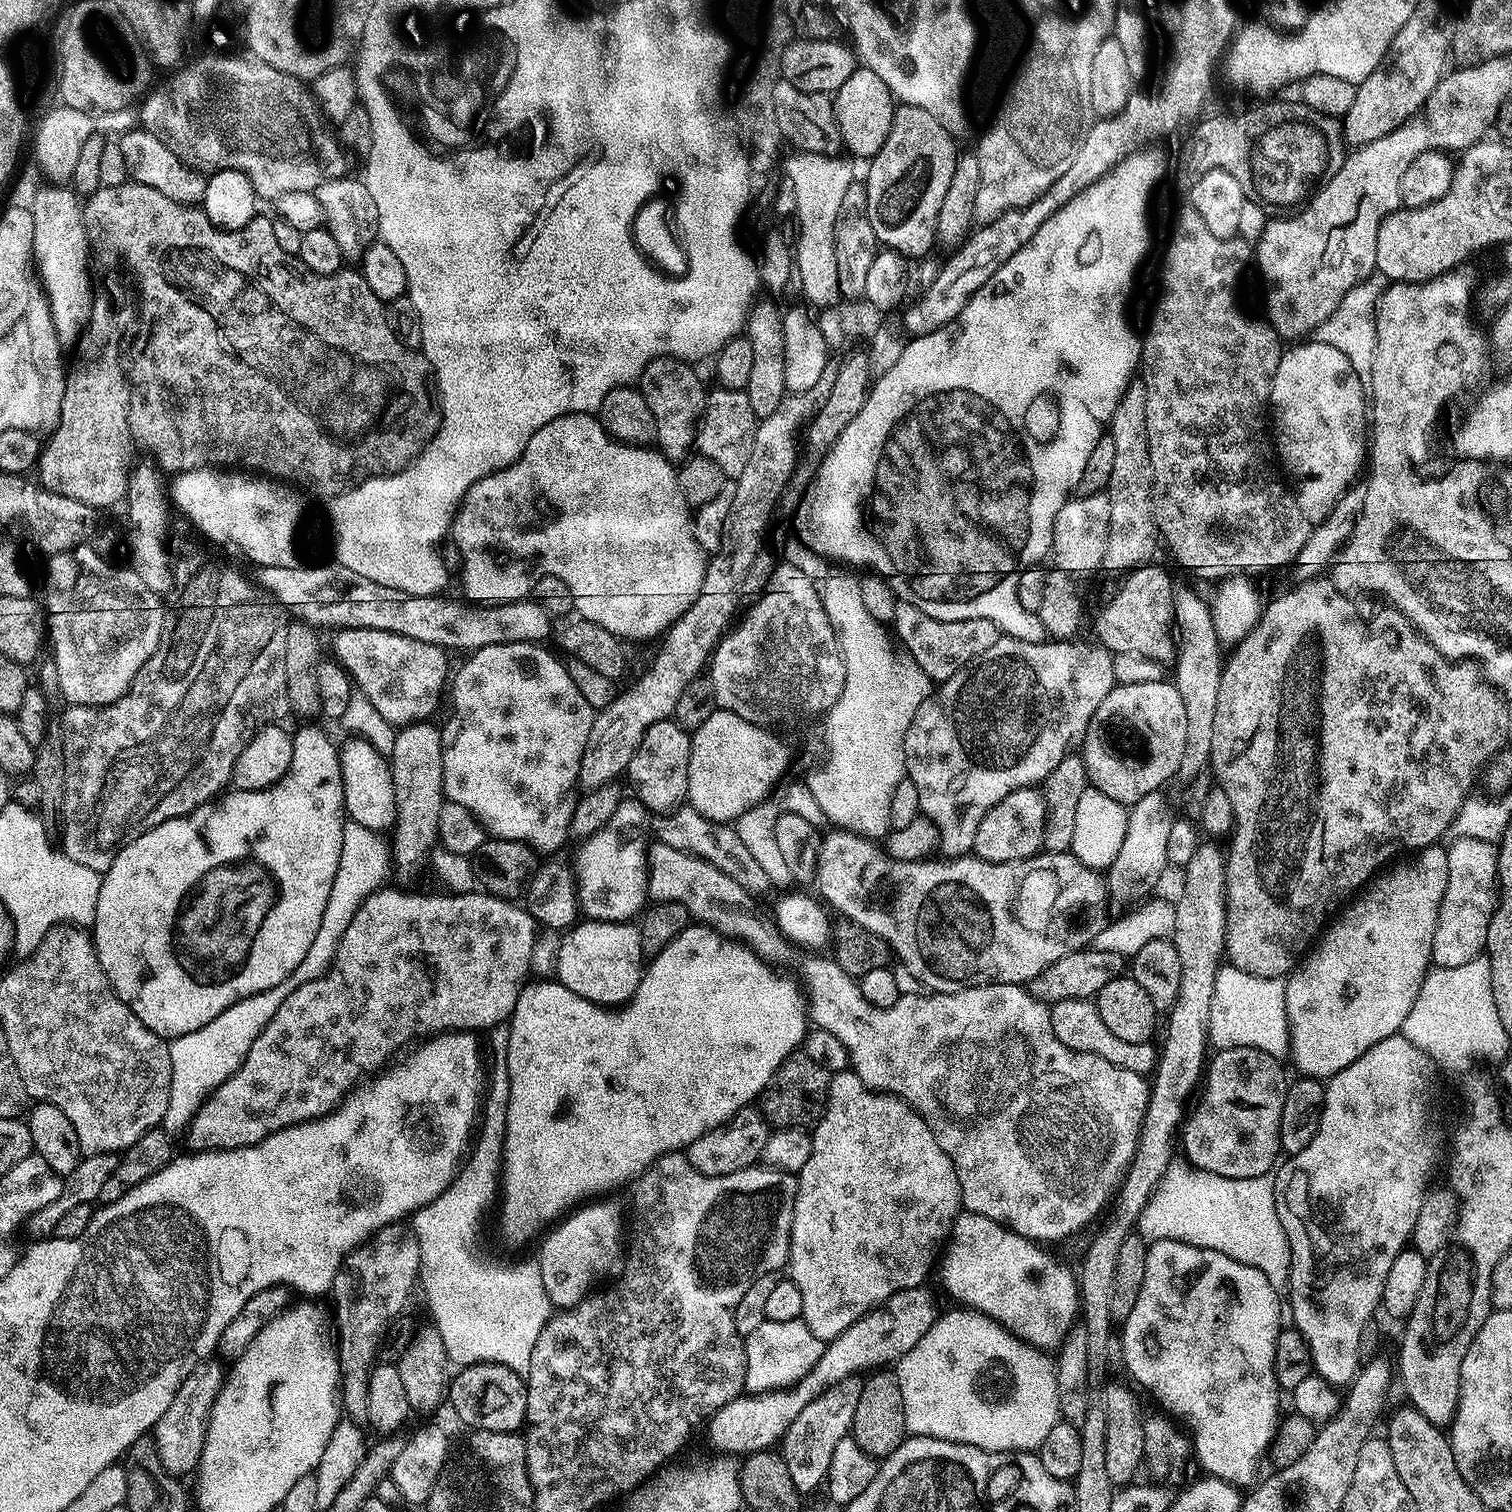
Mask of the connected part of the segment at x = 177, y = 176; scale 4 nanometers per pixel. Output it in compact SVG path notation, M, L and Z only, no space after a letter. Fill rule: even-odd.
M137 126L132 131L123 133L118 140L122 154L126 154L129 177L135 183L158 190L158 194L166 194L166 198L174 202L199 205L206 194L208 176L186 164L163 135L143 127Z

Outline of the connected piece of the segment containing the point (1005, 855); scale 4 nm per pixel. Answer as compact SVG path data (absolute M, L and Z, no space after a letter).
M1039 787L1019 788L1002 802L998 802L978 822L978 834L974 834L972 852L979 859L991 863L1010 863L1012 861L1029 860L1045 847L1044 822L1046 809L1044 798Z

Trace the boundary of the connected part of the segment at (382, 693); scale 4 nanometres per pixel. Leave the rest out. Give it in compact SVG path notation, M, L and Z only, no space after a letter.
M341 628L333 636L336 637L332 640L332 648L336 651L335 659L339 667L348 674L358 692L369 700L370 705L382 714L386 722L393 726L403 726L418 724L431 717L428 715L439 706L440 695L443 692L445 695L446 685L450 680L449 653L445 649L434 646L430 642L418 642L414 638L406 638L402 634L394 634L386 630Z

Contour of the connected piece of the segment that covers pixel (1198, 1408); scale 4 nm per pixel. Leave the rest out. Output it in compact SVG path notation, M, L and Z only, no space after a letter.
M1153 1240L1149 1243L1146 1254L1146 1278L1142 1278L1142 1290L1138 1290L1138 1302L1134 1302L1134 1310L1130 1310L1130 1314L1122 1322L1122 1328L1124 1328L1122 1347L1126 1372L1129 1372L1165 1408L1161 1408L1165 1413L1171 1414L1183 1425L1190 1437L1190 1448L1194 1453L1194 1460L1205 1468L1203 1471L1207 1475L1226 1481L1227 1484L1245 1486L1244 1484L1249 1483L1248 1485L1251 1485L1257 1479L1256 1471L1260 1468L1260 1459L1263 1456L1265 1459L1272 1441L1276 1438L1278 1427L1276 1411L1280 1408L1280 1400L1276 1397L1278 1385L1274 1370L1274 1346L1278 1342L1278 1334L1282 1331L1280 1300L1276 1296L1279 1296L1278 1290L1270 1286L1270 1278L1266 1278L1266 1274L1262 1274L1262 1270L1254 1266L1246 1266L1218 1250L1183 1244L1181 1240Z

